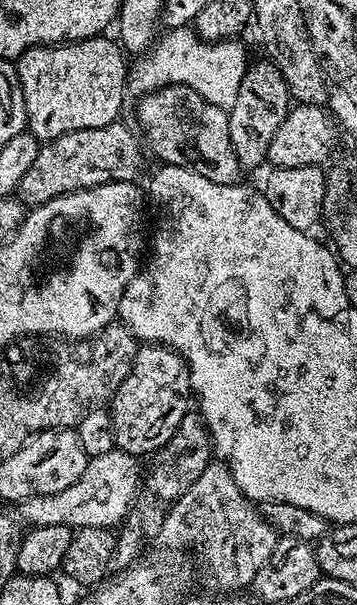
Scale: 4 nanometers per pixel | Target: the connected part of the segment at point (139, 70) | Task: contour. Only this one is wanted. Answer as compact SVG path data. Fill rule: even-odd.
M189 26L176 27L165 33L167 35L163 34L149 51L129 64L126 77L129 94L141 97L150 91L158 91L161 87L171 87L175 83L196 89L196 93L212 101L212 105L229 109L248 66L245 49L238 41L208 43L199 39Z

